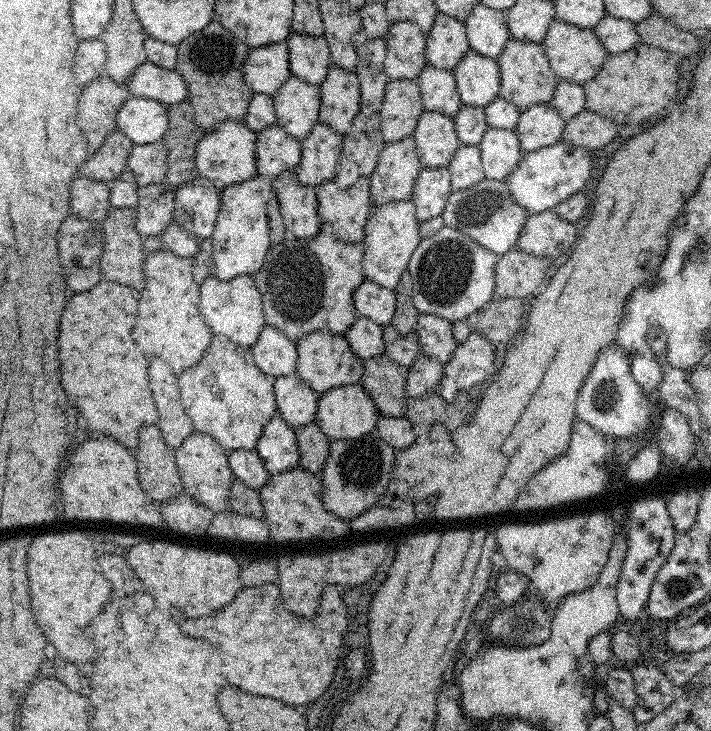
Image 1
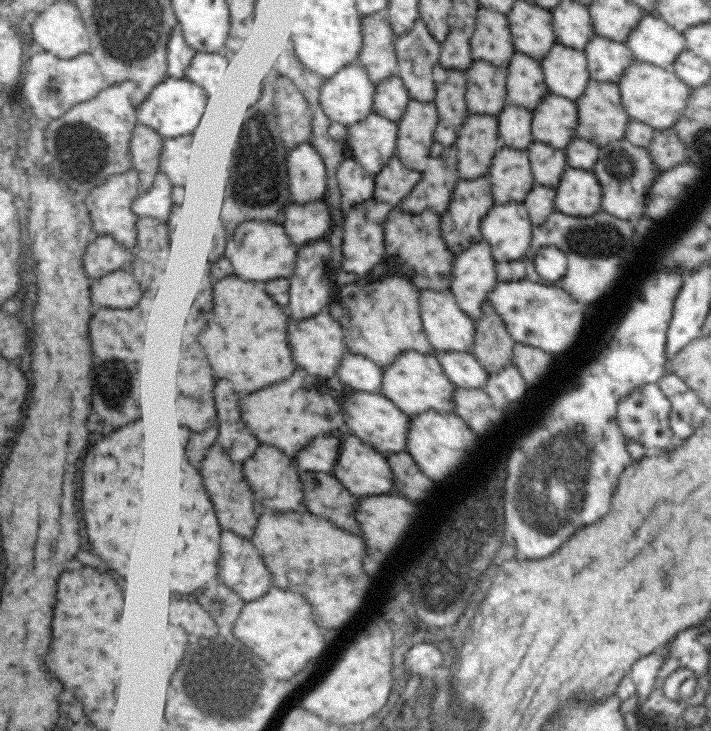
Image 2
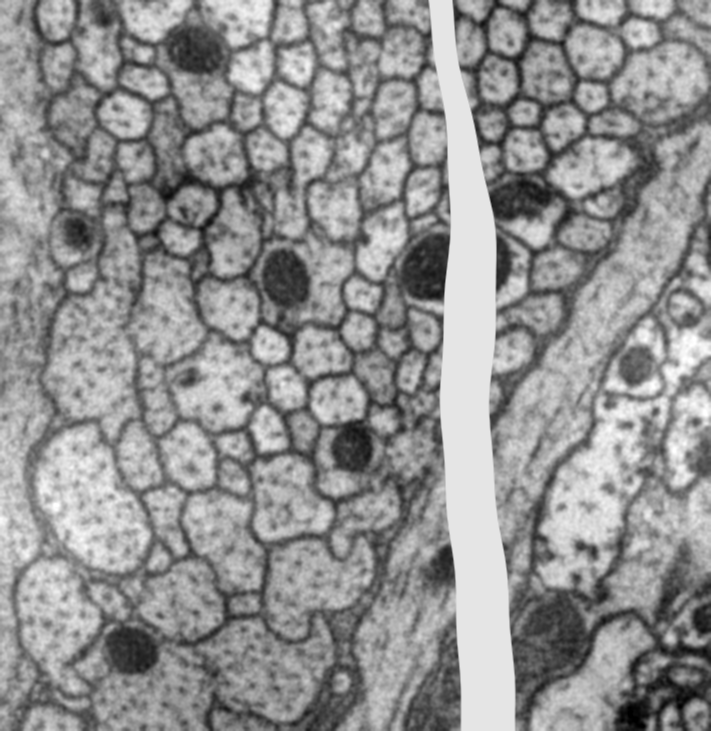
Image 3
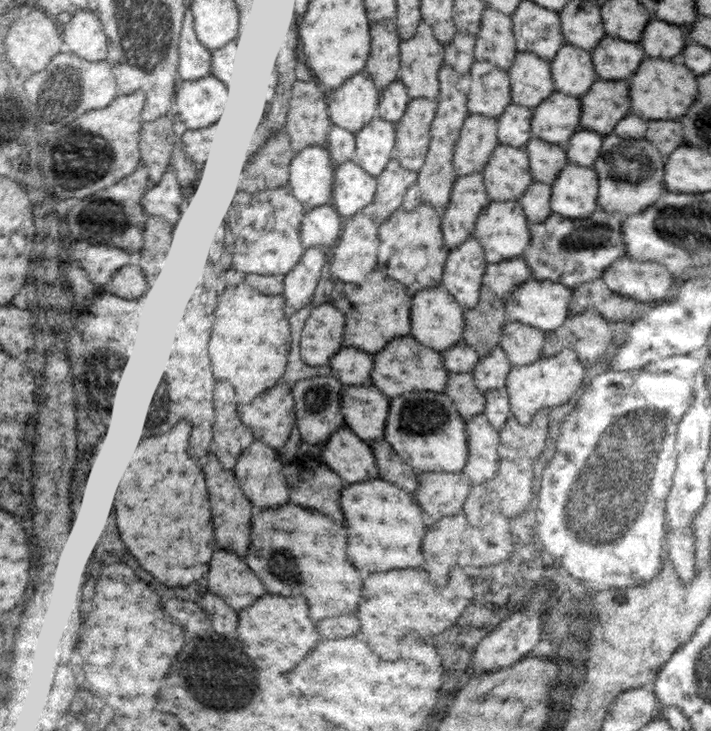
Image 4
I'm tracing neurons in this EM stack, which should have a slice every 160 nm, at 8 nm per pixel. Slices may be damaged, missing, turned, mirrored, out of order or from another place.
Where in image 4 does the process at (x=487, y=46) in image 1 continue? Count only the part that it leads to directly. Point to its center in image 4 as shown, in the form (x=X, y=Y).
(x=574, y=69)

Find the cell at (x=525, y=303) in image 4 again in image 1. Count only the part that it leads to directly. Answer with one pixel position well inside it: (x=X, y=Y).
(x=453, y=276)

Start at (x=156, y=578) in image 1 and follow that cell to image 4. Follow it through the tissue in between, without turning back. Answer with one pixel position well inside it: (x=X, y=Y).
(x=278, y=629)

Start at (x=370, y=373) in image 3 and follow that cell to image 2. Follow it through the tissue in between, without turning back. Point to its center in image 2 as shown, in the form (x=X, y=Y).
(x=476, y=409)

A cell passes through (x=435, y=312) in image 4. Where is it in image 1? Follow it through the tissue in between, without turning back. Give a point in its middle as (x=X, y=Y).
(x=372, y=301)

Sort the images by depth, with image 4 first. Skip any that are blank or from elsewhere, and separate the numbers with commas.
4, 2, 3, 1

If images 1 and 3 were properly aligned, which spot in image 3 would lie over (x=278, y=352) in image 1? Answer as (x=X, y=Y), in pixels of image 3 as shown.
(x=261, y=340)

